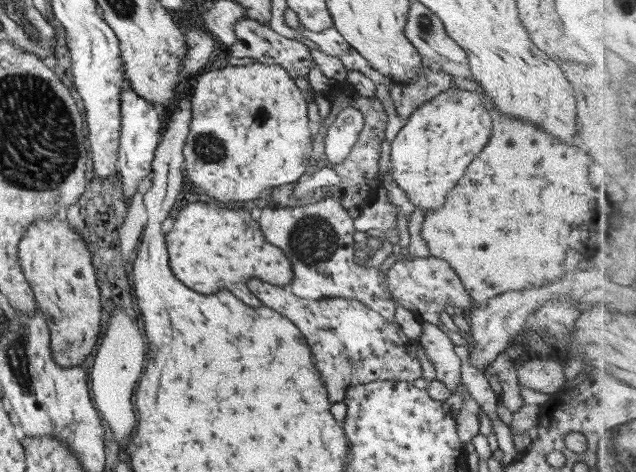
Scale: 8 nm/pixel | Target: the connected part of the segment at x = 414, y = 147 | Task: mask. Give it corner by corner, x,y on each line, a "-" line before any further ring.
456,85
437,95
431,101
422,104
408,116
395,139
390,142
390,162
393,168
392,179
405,191
409,202
427,213
437,210
446,201
448,192
473,163
489,140
492,133
491,112
487,111
479,91
467,92

